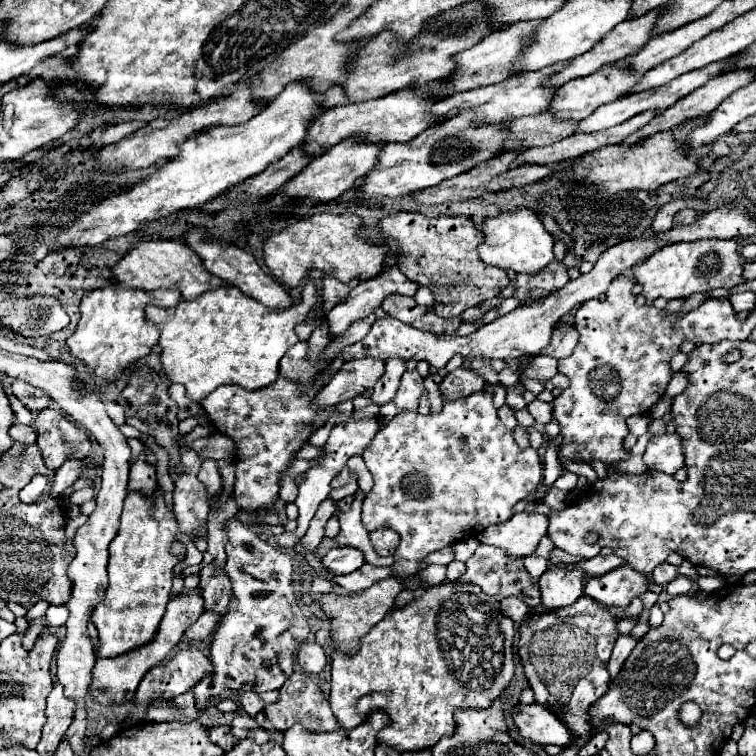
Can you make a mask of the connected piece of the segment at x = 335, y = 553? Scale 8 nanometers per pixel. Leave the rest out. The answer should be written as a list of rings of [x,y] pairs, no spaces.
[[[334,547],[322,557],[322,565],[334,575],[348,575],[364,565],[364,555],[354,547]]]

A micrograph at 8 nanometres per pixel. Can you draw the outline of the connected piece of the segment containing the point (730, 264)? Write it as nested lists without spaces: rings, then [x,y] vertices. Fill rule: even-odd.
[[[700,239],[694,243],[676,243],[668,245],[662,251],[656,251],[646,261],[638,263],[634,271],[634,279],[642,283],[644,297],[652,303],[658,297],[676,299],[688,297],[692,293],[704,293],[708,289],[732,289],[736,285],[746,283],[742,275],[744,257],[740,255],[740,247],[734,239]]]

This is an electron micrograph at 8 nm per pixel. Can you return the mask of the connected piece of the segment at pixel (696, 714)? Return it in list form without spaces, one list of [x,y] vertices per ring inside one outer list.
[[[688,701],[688,703],[682,703],[682,707],[680,707],[680,721],[684,723],[684,725],[696,725],[698,723],[698,719],[702,717],[702,711],[700,711],[700,707],[694,703],[694,701]]]

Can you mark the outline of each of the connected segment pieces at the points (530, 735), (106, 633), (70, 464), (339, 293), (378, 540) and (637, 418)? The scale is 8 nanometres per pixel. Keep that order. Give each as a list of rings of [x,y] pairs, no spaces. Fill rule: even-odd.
[[[516,705],[514,723],[522,737],[540,745],[570,745],[576,737],[568,725],[544,705]]]
[[[154,489],[152,495],[140,491],[130,491],[124,501],[124,511],[120,517],[120,529],[110,543],[108,577],[110,585],[106,597],[96,605],[92,613],[92,623],[98,629],[100,651],[98,657],[116,657],[140,645],[146,645],[164,615],[170,601],[172,589],[172,569],[184,561],[182,555],[172,553],[172,545],[178,541],[178,521],[172,509],[164,501],[164,491]]]
[[[68,459],[68,461],[56,471],[56,477],[54,477],[50,495],[60,495],[62,491],[66,491],[66,489],[80,477],[82,467],[84,467],[84,461],[82,461],[82,459]]]
[[[328,273],[324,277],[324,287],[322,287],[322,299],[324,299],[324,309],[332,309],[334,305],[338,305],[340,301],[344,301],[344,297],[350,293],[352,287],[358,285],[358,279],[342,283],[338,279],[334,279],[332,273]]]
[[[392,531],[392,533],[370,533],[370,541],[372,541],[372,547],[378,555],[390,557],[398,547],[400,537],[396,531]]]
[[[634,415],[634,417],[630,417],[626,423],[628,423],[628,429],[630,429],[630,433],[632,435],[636,435],[636,437],[640,437],[640,435],[644,435],[646,431],[648,431],[648,417],[646,415]]]

